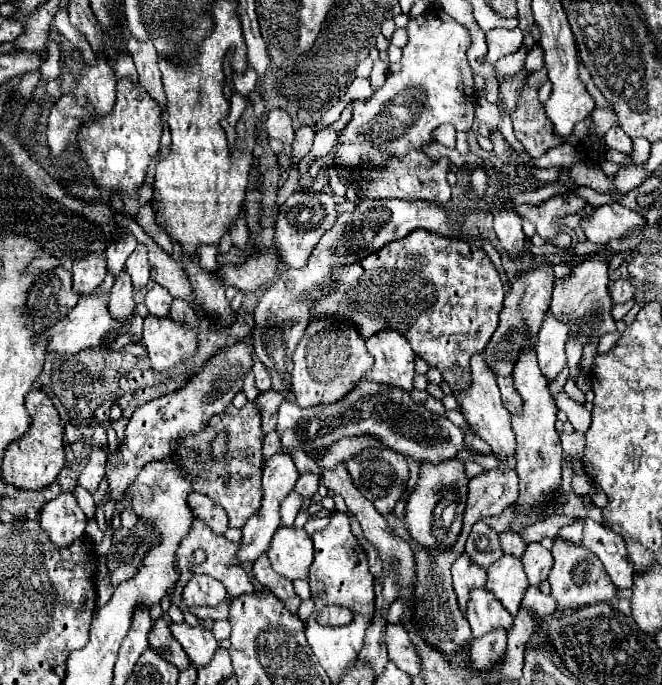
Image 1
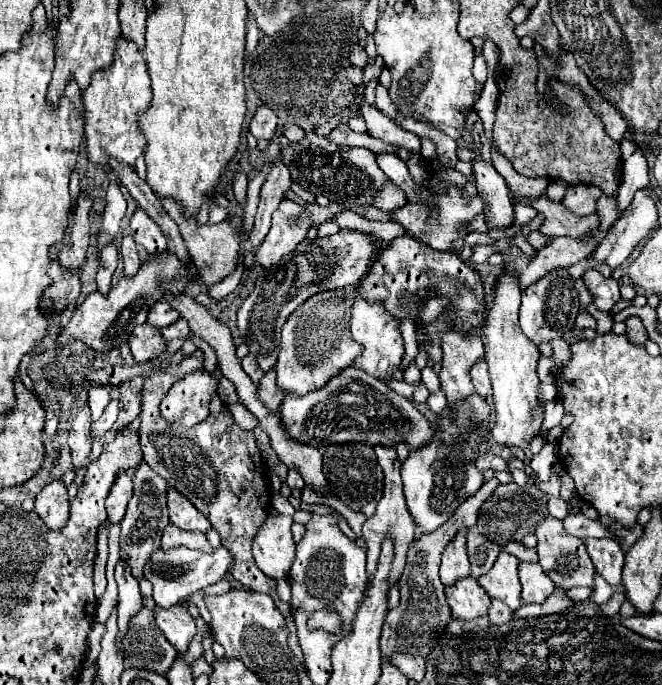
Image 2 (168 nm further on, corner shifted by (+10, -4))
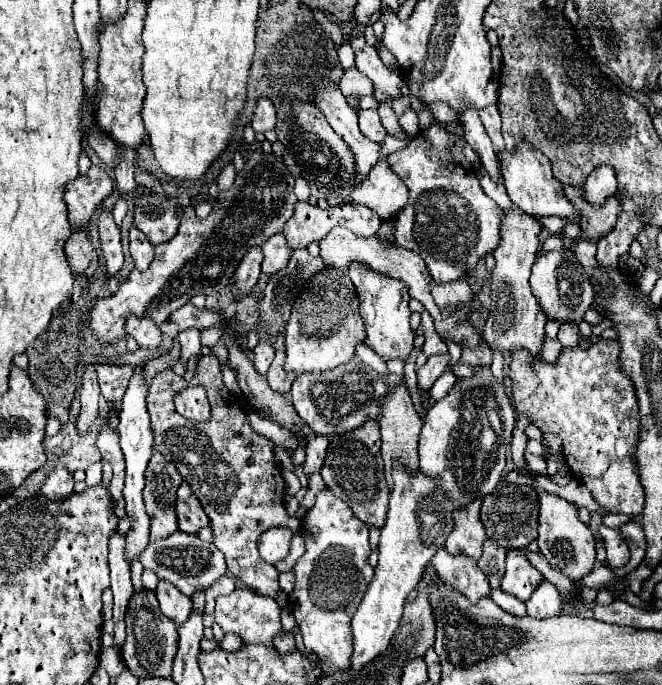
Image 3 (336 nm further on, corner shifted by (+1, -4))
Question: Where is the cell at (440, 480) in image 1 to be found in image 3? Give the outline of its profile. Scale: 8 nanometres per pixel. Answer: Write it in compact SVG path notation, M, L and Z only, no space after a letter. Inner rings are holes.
M479 368L471 378L457 378L455 388L427 410L419 438L419 470L439 480L457 508L483 498L501 478L513 428L515 410L503 382L489 368Z

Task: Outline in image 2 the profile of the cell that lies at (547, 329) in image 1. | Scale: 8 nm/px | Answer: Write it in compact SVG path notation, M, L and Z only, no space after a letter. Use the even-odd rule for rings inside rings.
M554 270L522 292L522 306L520 306L522 332L536 346L540 346L542 342L552 342L554 338L564 336L566 330L572 328L578 316L578 308L580 304L578 304L578 292L574 290L574 278L566 270Z

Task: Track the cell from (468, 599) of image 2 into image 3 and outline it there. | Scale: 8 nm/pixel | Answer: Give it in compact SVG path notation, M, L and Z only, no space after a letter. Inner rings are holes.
M439 548L435 558L431 560L437 574L447 582L453 584L459 592L463 592L469 600L477 602L481 596L489 594L489 582L485 580L485 574L477 568L477 562L469 556L453 556L445 548Z

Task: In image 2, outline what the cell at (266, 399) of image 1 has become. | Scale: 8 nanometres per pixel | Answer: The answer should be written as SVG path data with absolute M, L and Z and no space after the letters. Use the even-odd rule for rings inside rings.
M270 370L264 374L264 378L258 384L258 398L260 402L270 410L276 412L280 408L280 402L284 398L284 392L280 392L280 388L276 386L276 372Z

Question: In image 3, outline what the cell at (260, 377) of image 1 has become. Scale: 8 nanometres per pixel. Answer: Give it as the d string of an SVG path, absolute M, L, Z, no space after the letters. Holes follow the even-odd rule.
M259 342L259 344L253 348L253 354L255 354L253 364L255 364L257 372L259 372L261 376L265 376L267 370L269 370L269 366L271 366L271 362L273 362L273 356L275 356L273 346L267 344L267 342Z

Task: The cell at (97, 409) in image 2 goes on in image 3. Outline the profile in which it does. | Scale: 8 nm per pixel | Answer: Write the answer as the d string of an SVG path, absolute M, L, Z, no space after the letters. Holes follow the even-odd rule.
M95 364L95 370L99 374L99 386L101 386L101 394L107 402L121 402L121 396L125 394L129 376L133 374L133 368L129 364Z

